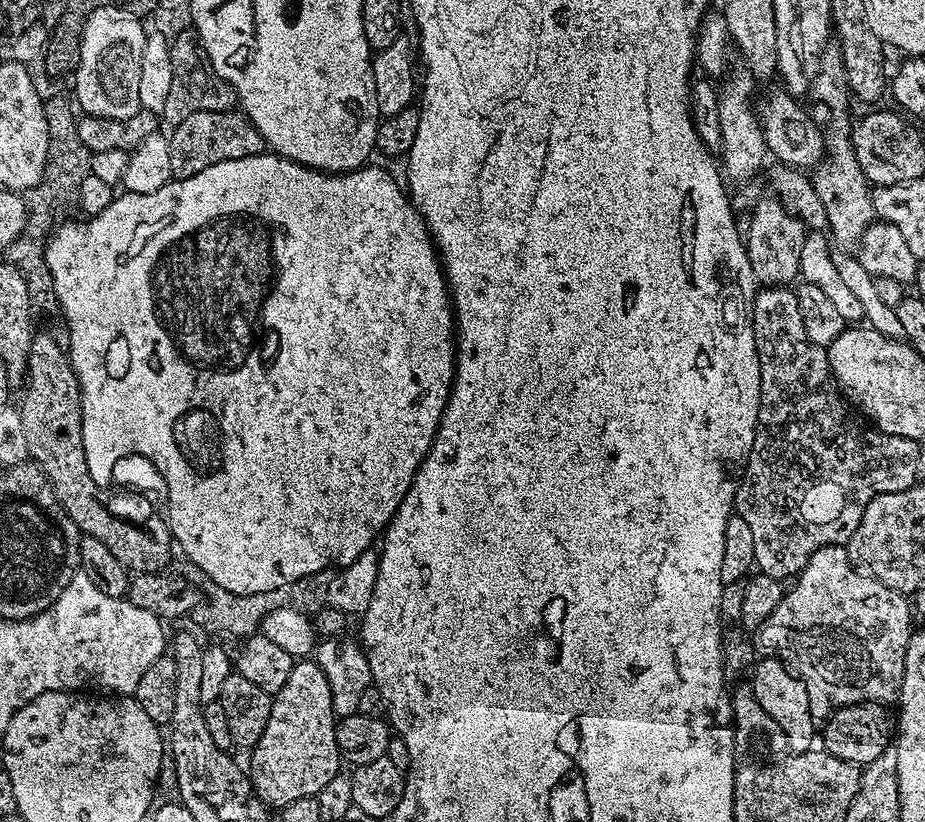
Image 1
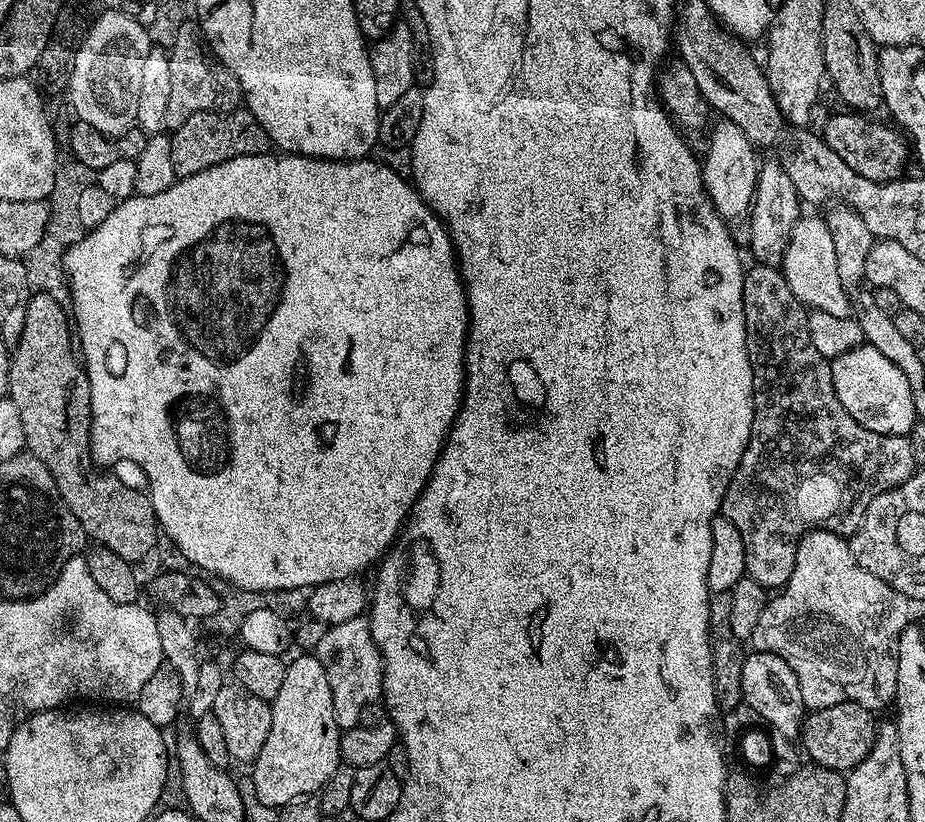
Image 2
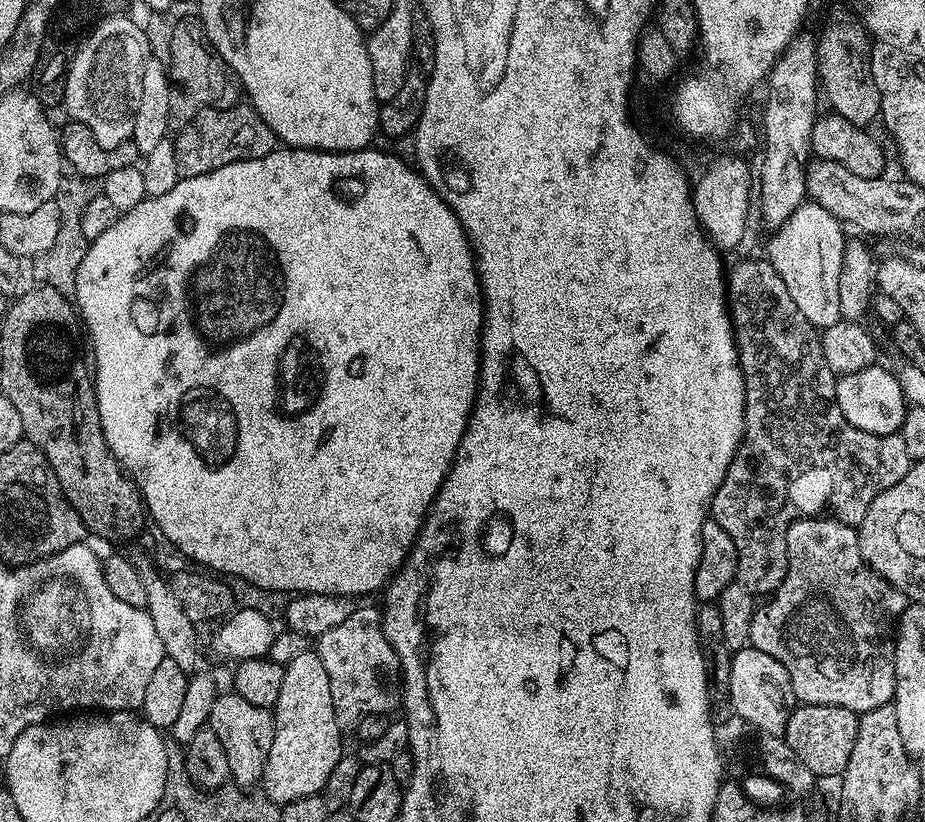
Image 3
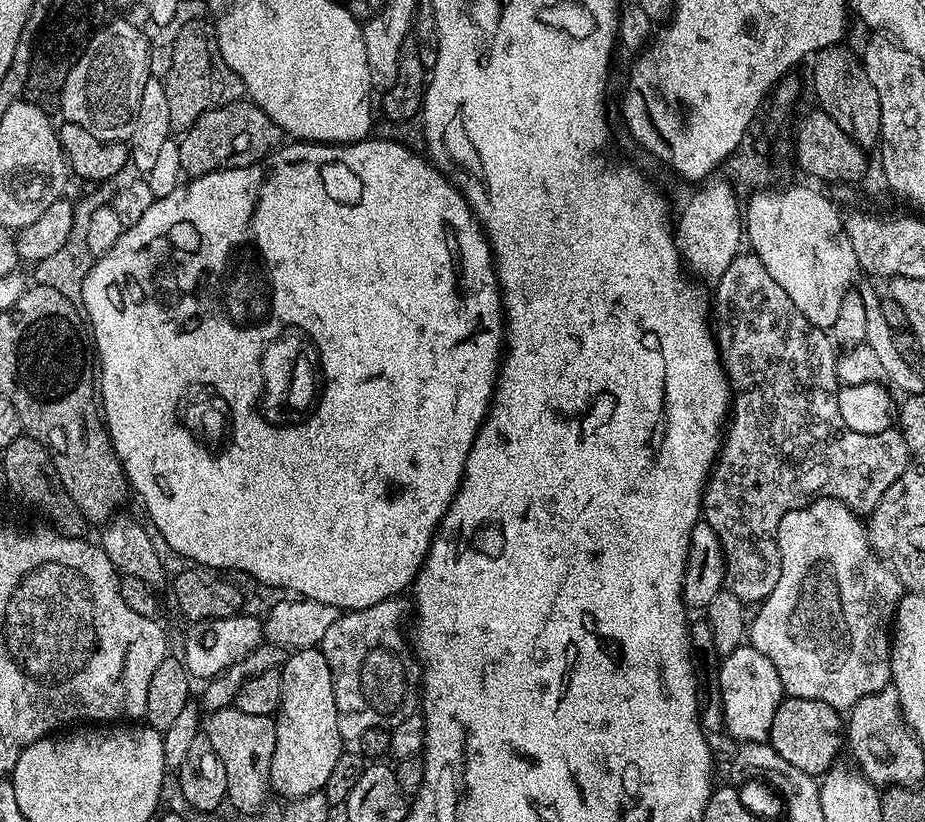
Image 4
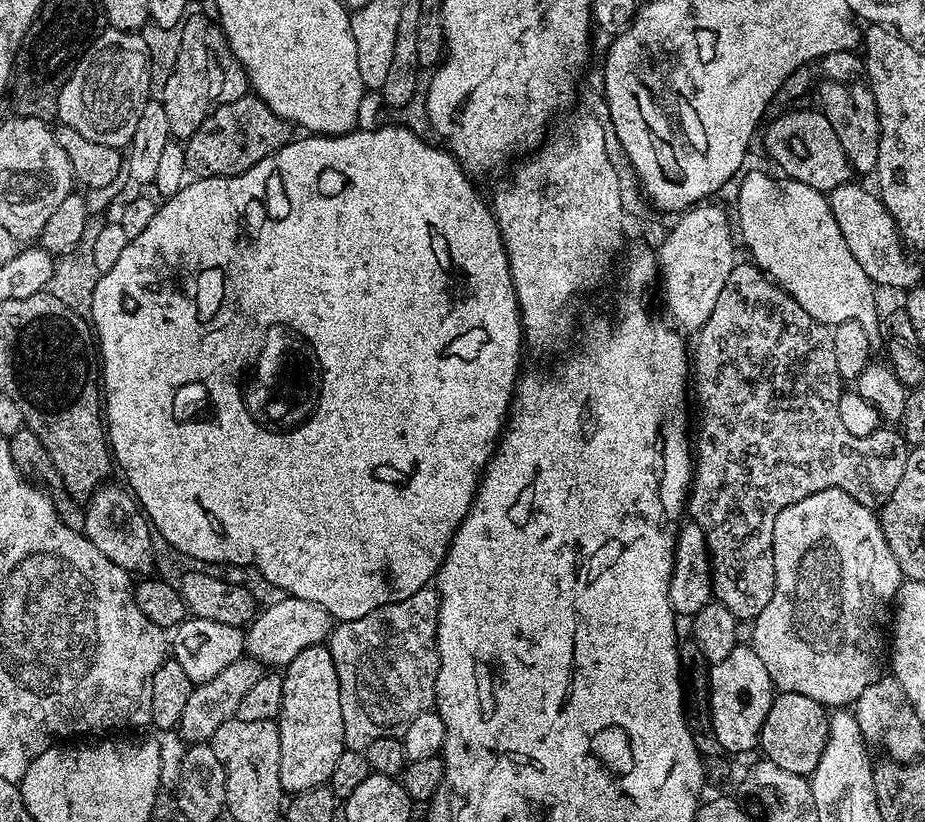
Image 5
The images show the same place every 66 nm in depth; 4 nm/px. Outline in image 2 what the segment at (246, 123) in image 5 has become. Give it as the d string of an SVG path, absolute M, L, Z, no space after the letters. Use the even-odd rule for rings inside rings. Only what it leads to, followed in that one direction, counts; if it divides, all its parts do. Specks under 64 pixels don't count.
M247 110L194 114L194 118L186 118L186 122L182 122L182 126L178 126L170 136L170 159L177 178L193 176L234 158L263 156L269 148L266 130L258 118L254 118L254 114Z

